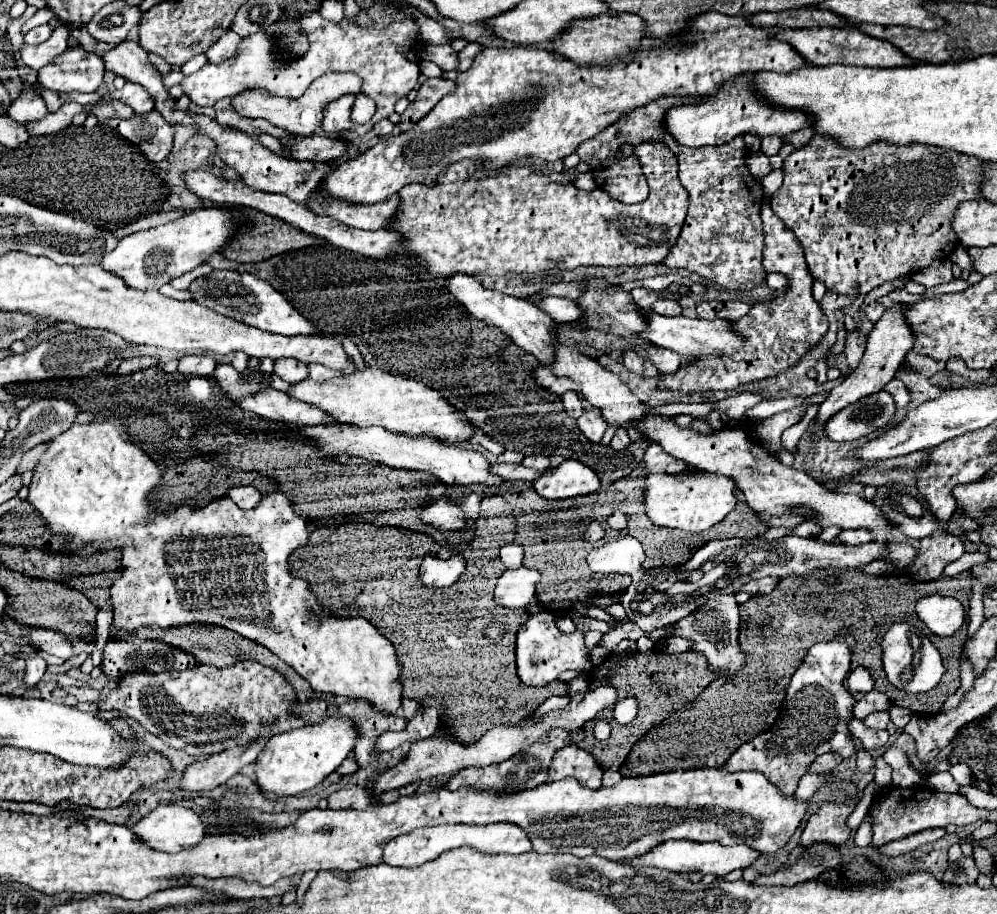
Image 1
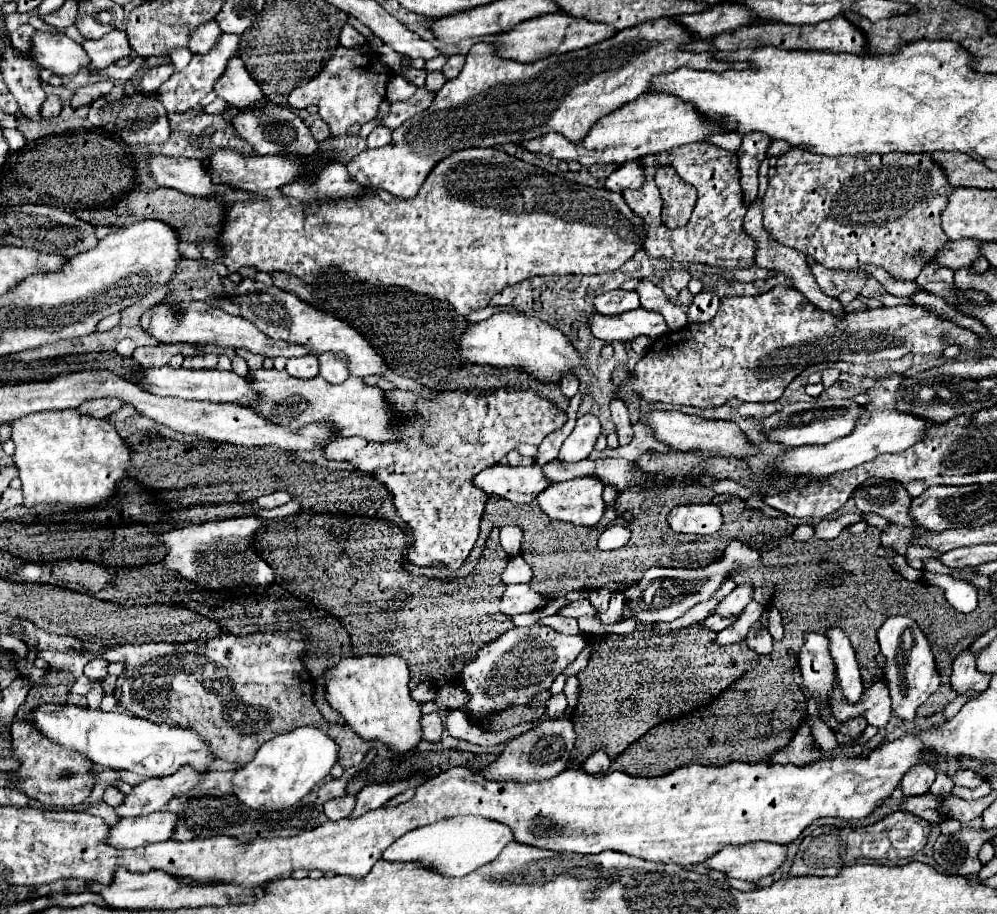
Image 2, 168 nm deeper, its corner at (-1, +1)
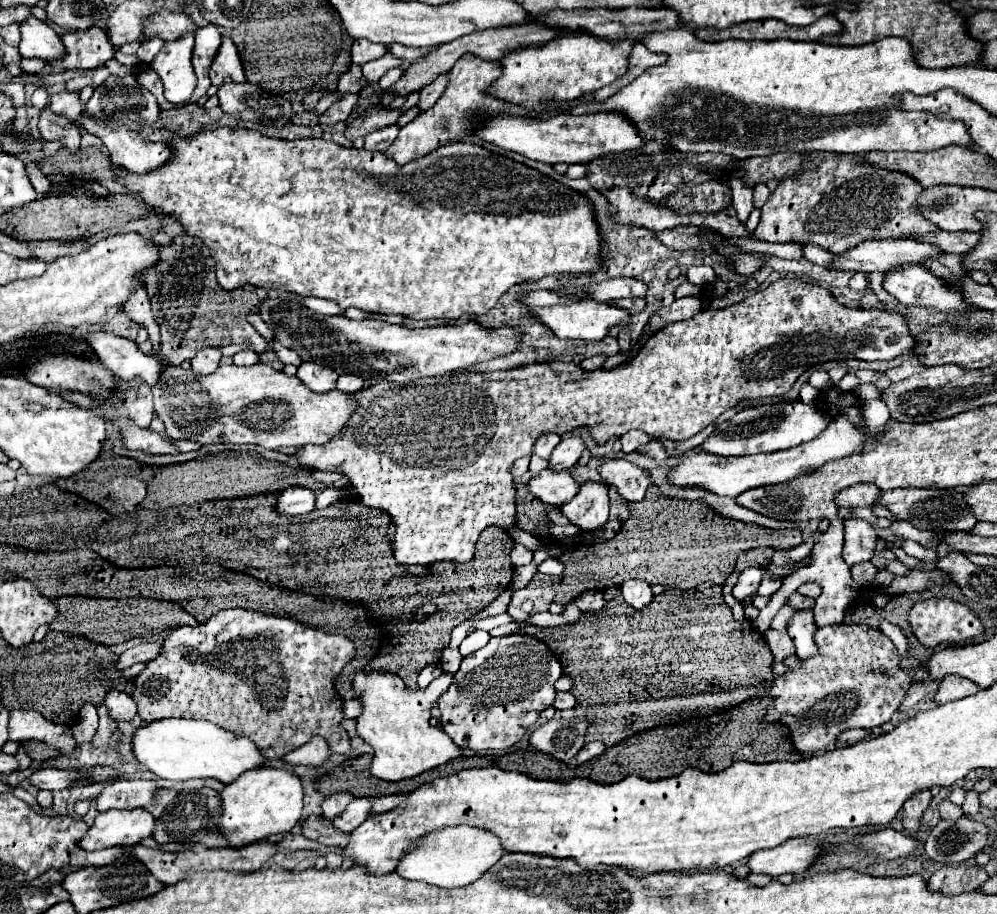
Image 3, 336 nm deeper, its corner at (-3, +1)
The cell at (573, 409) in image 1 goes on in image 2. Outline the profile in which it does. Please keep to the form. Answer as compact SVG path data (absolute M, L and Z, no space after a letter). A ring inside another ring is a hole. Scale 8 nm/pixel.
M569 376L569 380L563 380L563 384L561 384L561 392L563 392L565 398L571 400L571 398L577 394L577 390L579 390L579 382L577 382L575 376Z

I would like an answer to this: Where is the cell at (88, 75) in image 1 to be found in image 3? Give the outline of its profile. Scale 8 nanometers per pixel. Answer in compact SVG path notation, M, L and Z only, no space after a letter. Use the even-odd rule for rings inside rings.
M29 16L19 24L19 32L21 32L19 52L23 58L41 58L45 62L63 58L61 38L47 22Z

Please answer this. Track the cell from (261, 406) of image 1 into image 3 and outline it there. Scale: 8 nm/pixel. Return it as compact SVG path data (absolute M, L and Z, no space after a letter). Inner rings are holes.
M113 332L89 334L87 344L93 348L97 358L111 368L123 380L133 380L135 376L147 380L153 386L161 376L161 364L151 354L143 354L133 340L121 338Z

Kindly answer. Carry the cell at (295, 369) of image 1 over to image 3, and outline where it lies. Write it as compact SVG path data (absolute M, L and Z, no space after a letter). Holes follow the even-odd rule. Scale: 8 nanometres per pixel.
M303 362L299 366L297 376L313 390L313 392L331 392L335 390L339 374L327 366L321 366L317 362Z

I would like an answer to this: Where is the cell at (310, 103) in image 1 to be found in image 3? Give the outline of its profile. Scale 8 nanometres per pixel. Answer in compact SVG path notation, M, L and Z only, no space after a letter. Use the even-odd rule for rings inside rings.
M231 38L221 40L221 46L211 62L211 68L209 68L209 78L215 86L219 86L227 76L231 76L231 80L235 80L235 82L245 80L241 58L239 58L239 52Z

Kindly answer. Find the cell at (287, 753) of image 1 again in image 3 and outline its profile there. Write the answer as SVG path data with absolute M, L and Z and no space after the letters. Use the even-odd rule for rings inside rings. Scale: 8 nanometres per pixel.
M261 768L247 772L235 784L225 786L219 792L221 816L217 822L219 834L227 840L229 848L245 848L257 840L273 834L289 832L303 812L303 788L299 776L285 768Z

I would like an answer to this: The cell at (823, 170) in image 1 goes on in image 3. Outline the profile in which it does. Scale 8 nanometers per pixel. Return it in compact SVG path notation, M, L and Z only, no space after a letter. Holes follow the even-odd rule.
M829 152L809 154L807 162L803 164L803 172L795 176L795 180L779 182L777 190L769 196L769 200L761 208L759 240L799 242L799 244L813 242L833 254L839 254L847 252L847 248L853 248L853 244L859 244L863 240L903 238L909 234L923 234L935 230L935 226L927 224L927 220L919 216L919 210L913 208L915 196L921 192L921 186L915 184L915 180L903 176L901 172L883 172L879 168L867 168L863 160L859 164L851 164L851 160L855 160L855 154L853 156Z

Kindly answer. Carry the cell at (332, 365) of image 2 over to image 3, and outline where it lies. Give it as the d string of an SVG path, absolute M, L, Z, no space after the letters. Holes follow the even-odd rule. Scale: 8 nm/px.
M339 376L337 388L341 392L359 392L363 388L365 380L361 376Z

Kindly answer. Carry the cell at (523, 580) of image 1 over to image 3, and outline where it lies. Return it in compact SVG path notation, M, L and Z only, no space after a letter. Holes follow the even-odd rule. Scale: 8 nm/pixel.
M515 544L515 548L511 550L511 562L513 562L513 566L515 568L517 566L525 566L531 560L533 560L533 550L529 550L529 548L521 546L521 544Z

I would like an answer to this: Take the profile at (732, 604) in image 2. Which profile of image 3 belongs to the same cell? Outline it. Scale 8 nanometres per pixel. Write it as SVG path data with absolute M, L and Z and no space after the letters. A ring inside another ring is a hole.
M745 568L739 574L739 580L733 588L733 596L739 600L745 600L747 596L753 596L761 584L761 568Z

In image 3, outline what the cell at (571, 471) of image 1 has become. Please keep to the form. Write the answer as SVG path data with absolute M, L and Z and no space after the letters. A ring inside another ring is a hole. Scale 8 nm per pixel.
M585 482L575 500L563 504L563 516L581 532L603 528L609 522L609 496L607 486Z

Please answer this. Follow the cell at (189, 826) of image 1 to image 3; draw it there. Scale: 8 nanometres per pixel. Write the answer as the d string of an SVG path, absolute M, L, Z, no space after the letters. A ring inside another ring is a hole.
M105 810L95 816L89 832L79 840L83 850L103 850L111 846L139 844L143 838L153 834L155 818L143 810Z

